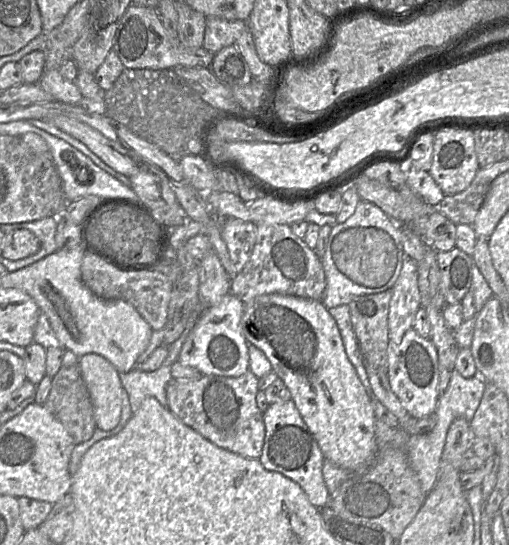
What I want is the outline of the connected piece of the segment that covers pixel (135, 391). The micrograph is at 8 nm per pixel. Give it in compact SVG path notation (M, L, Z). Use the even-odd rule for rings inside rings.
M193 317L189 324L186 321L186 328L176 341L168 345L167 357L158 369L142 371L133 368L128 372L119 374L133 413L139 409L147 397L154 397L161 405L167 407L166 386L172 380L171 365L178 360L182 345L196 320Z

